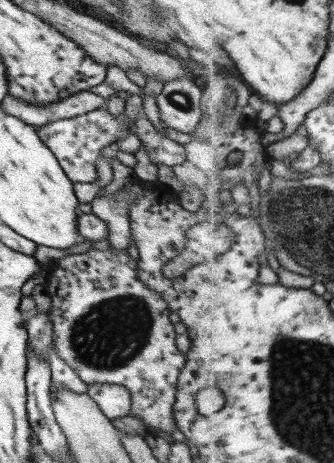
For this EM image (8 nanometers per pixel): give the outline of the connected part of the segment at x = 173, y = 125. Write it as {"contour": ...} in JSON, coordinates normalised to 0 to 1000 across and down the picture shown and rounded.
{"contour":[[[557,168],[503,173],[461,214],[488,272],[563,292],[596,279],[605,257],[596,179]]]}

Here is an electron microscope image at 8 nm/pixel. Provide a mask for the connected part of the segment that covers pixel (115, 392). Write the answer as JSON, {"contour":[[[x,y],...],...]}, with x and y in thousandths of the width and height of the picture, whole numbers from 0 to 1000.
{"contour":[[[290,829],[257,832],[254,849],[302,894],[335,907],[386,896],[386,875],[392,873],[386,844],[374,836],[347,829]]]}

